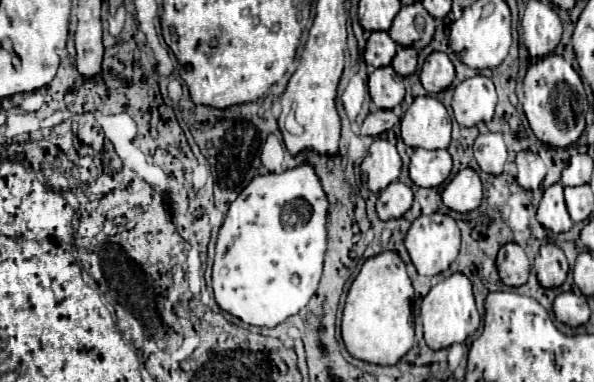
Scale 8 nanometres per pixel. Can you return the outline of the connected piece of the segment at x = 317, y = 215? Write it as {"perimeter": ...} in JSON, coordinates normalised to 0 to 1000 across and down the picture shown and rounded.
{"perimeter":[[[520,432],[476,448],[470,458],[436,458],[389,531],[369,599],[365,657],[359,683],[359,762],[365,798],[416,851],[463,856],[483,830],[500,825],[530,772],[544,709],[544,668],[551,647],[551,516]]]}

